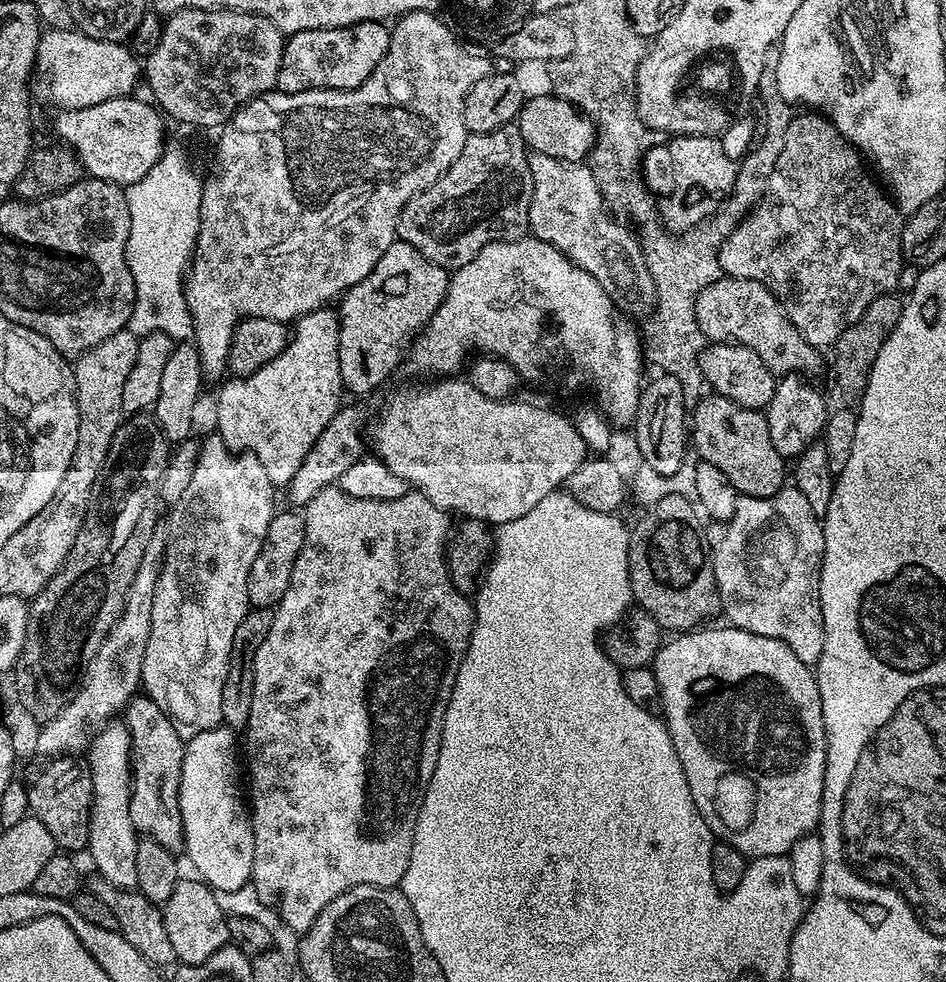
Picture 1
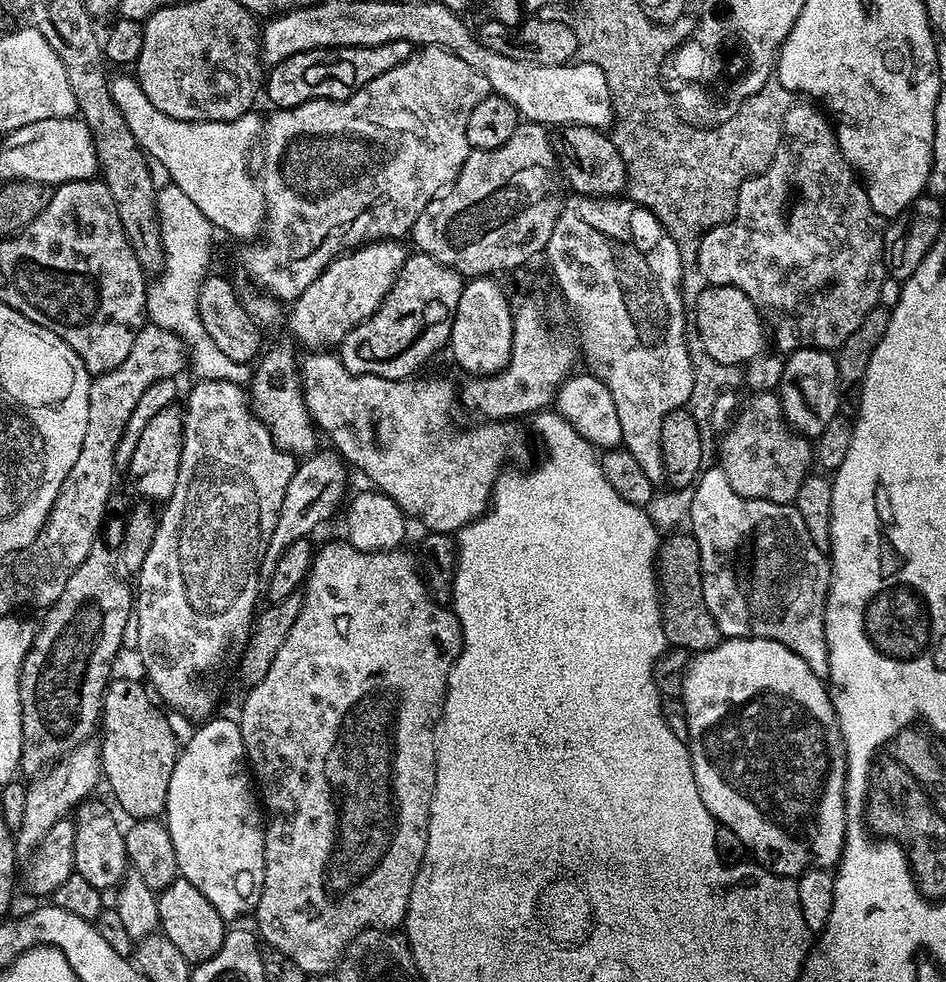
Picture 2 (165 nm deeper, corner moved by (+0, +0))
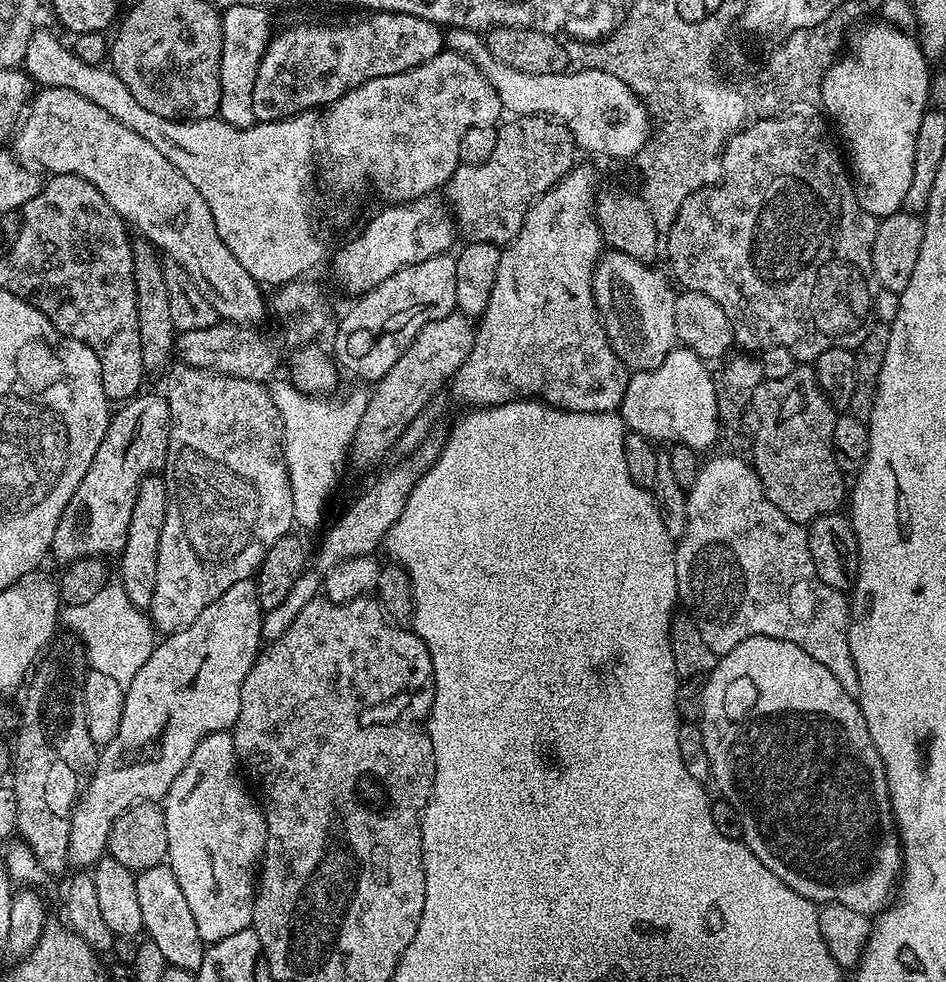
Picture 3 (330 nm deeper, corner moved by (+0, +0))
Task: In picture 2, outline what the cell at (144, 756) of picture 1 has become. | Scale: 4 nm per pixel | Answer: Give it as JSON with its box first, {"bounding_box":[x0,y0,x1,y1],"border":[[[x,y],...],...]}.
{"bounding_box":[99,679,178,820],"border":[[[109,679],[104,690],[104,701],[100,704],[99,731],[104,731],[104,737],[99,737],[100,767],[103,779],[108,780],[108,788],[116,799],[116,804],[132,820],[150,820],[165,815],[164,807],[170,790],[170,774],[176,765],[178,755],[178,740],[172,724],[156,709],[157,701],[153,693],[143,683],[136,680]]]}

